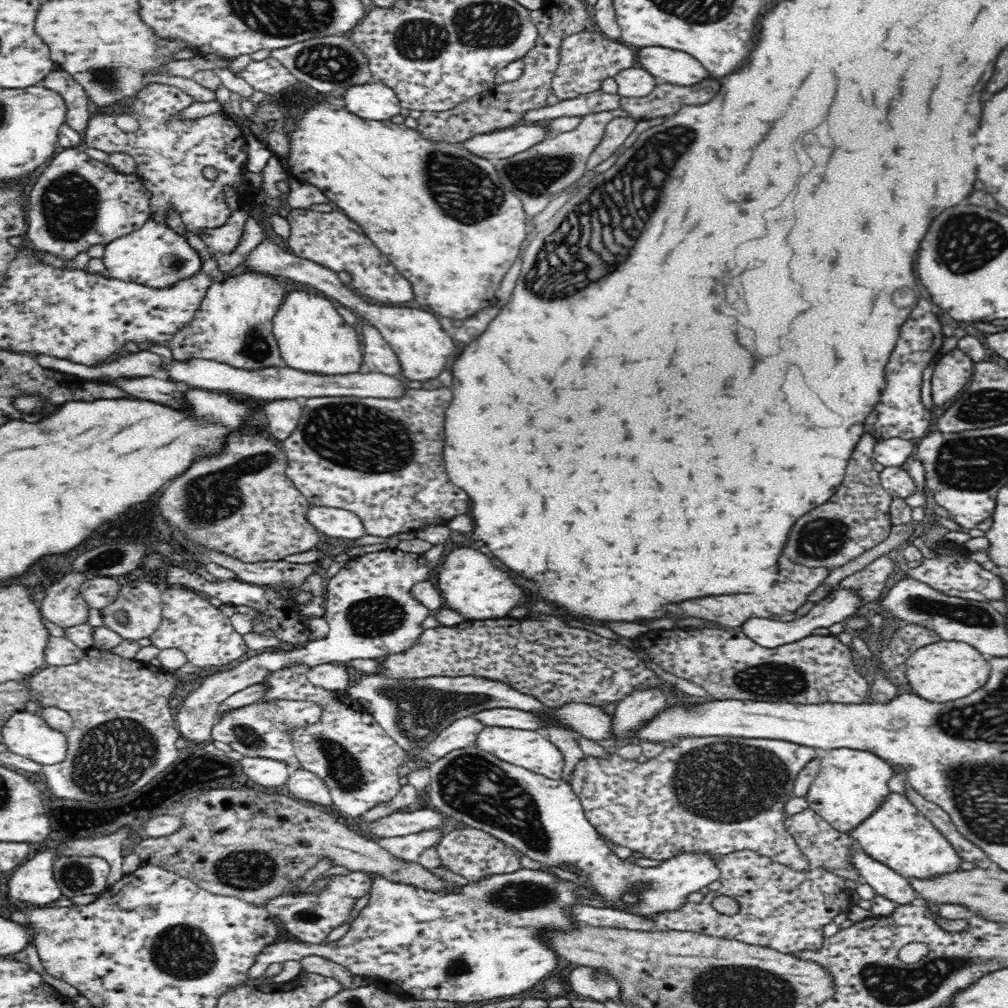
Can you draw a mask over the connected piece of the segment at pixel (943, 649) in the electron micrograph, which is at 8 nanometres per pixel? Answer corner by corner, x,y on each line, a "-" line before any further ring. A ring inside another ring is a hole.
940,640
918,648
906,660
905,676
916,695
930,703
954,701
982,689
990,676
989,660
978,649
959,640

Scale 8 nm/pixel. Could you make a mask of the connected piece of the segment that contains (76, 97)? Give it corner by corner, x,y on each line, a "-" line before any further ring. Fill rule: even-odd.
54,68
40,84
56,91
66,101
68,110
64,122
78,133
85,131
90,120
90,112
87,109
90,100
87,92
74,80
74,77
65,70

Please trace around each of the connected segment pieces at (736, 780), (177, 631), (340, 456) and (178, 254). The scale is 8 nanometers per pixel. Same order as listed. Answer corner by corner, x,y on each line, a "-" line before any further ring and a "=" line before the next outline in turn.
710,736
705,738
688,738
680,739
671,745
666,745
665,750
654,758
644,759
643,761
628,760
616,755
610,747
610,753
607,757
587,757
579,760
574,765
569,785
581,800
583,812
590,824
599,832
605,840
610,840
618,846
626,846
630,850
643,852
646,858
652,860
668,860
680,854
688,854
688,852
707,852
714,855
726,855
730,852
740,850
752,850
759,852
764,856
770,856
771,859
779,863
786,864
796,871
805,871
809,867
807,856
798,848
796,841
786,829
787,813
786,802
790,800
792,792
794,792
795,778
798,773
813,758
820,755
819,751
814,748
793,744
786,740
769,740
769,739
742,739
726,736
=
168,585
161,593
161,601
162,622
150,636
151,645
160,649
180,649
186,655
188,665
200,668
228,664
249,651
242,634
238,634
231,625
231,617
213,606
208,599
200,597
198,592
183,586
=
440,387
438,389
407,389
404,396
400,398
358,398
355,396
343,397
318,397
306,400
302,407
301,417
294,432
284,441
281,446
286,453
286,473
289,480
296,485
296,488
311,502
313,506
324,506
328,508
343,508
344,510
354,512
362,519
367,535
383,536
389,538
394,534
402,534
402,532
415,532
426,528
428,524
447,524
448,520
452,520
454,516
466,515
470,512
470,498
466,492
462,492
462,488
458,488
447,476
446,467
443,461
443,450
445,444
444,434
444,418
448,404
452,402
452,392
448,387
=
152,218
148,219
146,224
138,231
132,232
127,236
122,236
105,245
102,261
108,270
110,278
134,281
135,283
152,288
166,288
186,277
196,276
203,266
203,260
195,251
195,248
192,248
192,245
188,243
185,236
176,233
174,229
168,227
166,224
162,225
154,222

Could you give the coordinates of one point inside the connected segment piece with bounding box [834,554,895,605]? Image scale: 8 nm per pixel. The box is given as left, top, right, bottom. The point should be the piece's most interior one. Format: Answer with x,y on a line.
869,584

